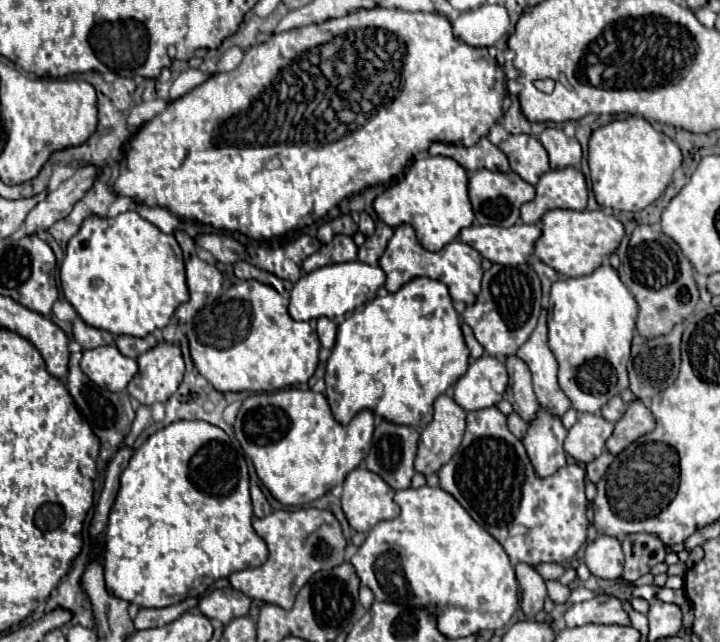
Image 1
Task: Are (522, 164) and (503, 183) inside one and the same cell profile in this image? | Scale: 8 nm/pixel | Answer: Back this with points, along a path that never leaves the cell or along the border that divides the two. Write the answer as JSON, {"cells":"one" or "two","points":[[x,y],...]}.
{"cells":"two","points":[[510,171],[516,172],[525,182],[535,187]]}

